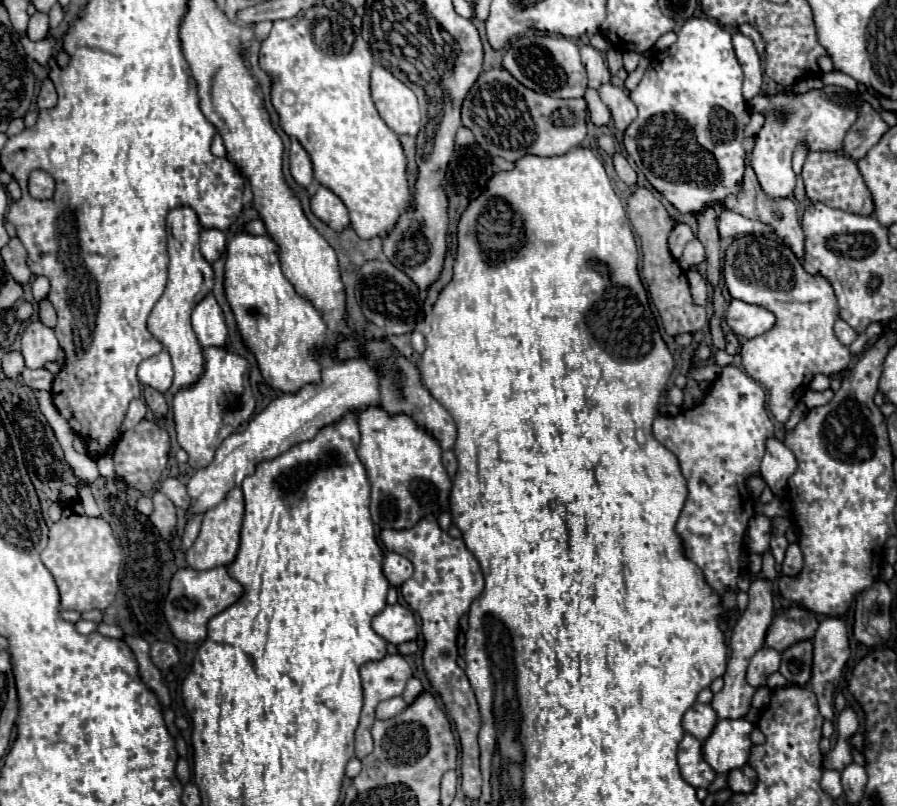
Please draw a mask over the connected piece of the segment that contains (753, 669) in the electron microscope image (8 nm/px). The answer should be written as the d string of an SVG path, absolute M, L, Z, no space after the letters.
M762 648L762 650L758 650L752 656L750 666L748 666L748 672L746 672L748 684L754 686L754 688L764 686L766 680L768 680L768 676L778 670L780 660L782 660L782 656L774 648Z

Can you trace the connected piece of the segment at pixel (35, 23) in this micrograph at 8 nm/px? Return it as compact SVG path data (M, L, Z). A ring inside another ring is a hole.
M36 12L28 22L26 34L30 40L44 40L48 34L48 16L42 12Z

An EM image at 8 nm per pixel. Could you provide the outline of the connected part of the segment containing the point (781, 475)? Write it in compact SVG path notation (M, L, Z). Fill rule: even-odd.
M768 438L760 474L766 480L766 484L772 488L774 496L782 496L786 492L788 478L796 472L796 468L798 464L794 454L780 440Z

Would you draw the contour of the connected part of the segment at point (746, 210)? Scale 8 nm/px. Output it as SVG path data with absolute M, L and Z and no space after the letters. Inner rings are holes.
M746 156L746 172L744 172L744 180L742 180L742 188L728 196L726 202L720 204L722 210L730 210L730 212L736 212L744 218L750 218L750 220L760 220L768 226L774 228L774 232L784 240L784 244L788 244L792 248L792 252L802 258L802 252L804 252L804 236L802 236L802 226L798 222L798 214L796 214L796 206L790 198L770 198L768 194L762 192L760 184L758 184L758 178L748 162L748 156Z

